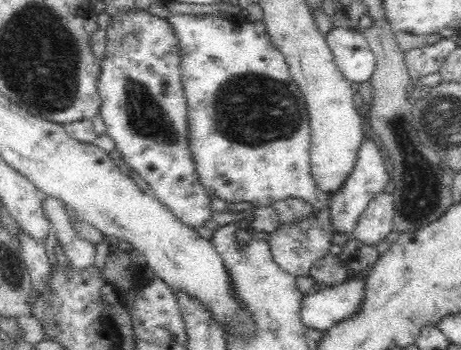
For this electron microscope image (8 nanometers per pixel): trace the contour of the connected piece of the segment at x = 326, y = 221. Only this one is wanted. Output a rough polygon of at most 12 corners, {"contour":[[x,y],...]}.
{"contour":[[327,208],[279,222],[263,235],[281,270],[307,277],[330,255],[333,228]]}

